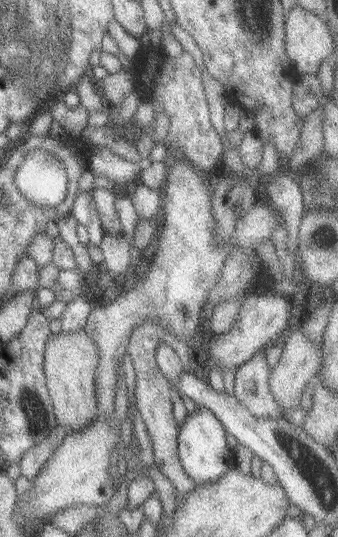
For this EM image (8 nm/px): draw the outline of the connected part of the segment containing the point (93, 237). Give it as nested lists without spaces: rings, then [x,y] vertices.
[[[90,190],[79,192],[73,199],[69,214],[87,231],[87,243],[97,246],[105,232],[102,229]]]

